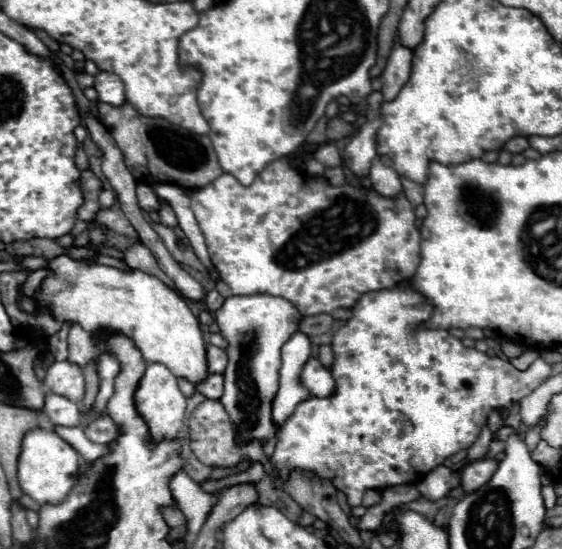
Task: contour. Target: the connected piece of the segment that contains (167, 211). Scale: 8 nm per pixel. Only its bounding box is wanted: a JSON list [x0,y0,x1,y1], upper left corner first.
[158,203,178,227]

